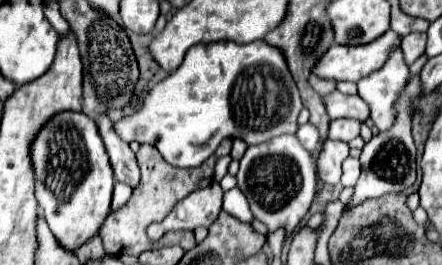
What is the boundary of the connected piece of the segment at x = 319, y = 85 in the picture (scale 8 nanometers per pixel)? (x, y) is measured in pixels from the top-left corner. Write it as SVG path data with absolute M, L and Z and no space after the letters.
M315 75L309 77L309 85L311 85L319 95L329 93L331 89L335 89L335 81L325 81L325 79L319 79L319 77L315 77Z

